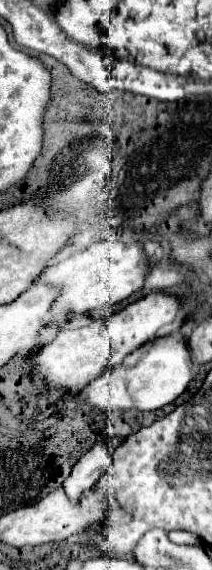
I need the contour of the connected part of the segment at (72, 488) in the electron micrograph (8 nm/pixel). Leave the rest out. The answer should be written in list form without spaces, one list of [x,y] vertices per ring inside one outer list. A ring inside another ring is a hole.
[[[112,438],[110,442],[98,442],[90,452],[86,452],[78,460],[72,474],[62,484],[66,496],[74,504],[78,504],[78,500],[82,498],[82,492],[90,490],[98,482],[98,478],[104,474],[106,464],[110,464],[110,448],[118,446],[120,442],[122,438]]]

